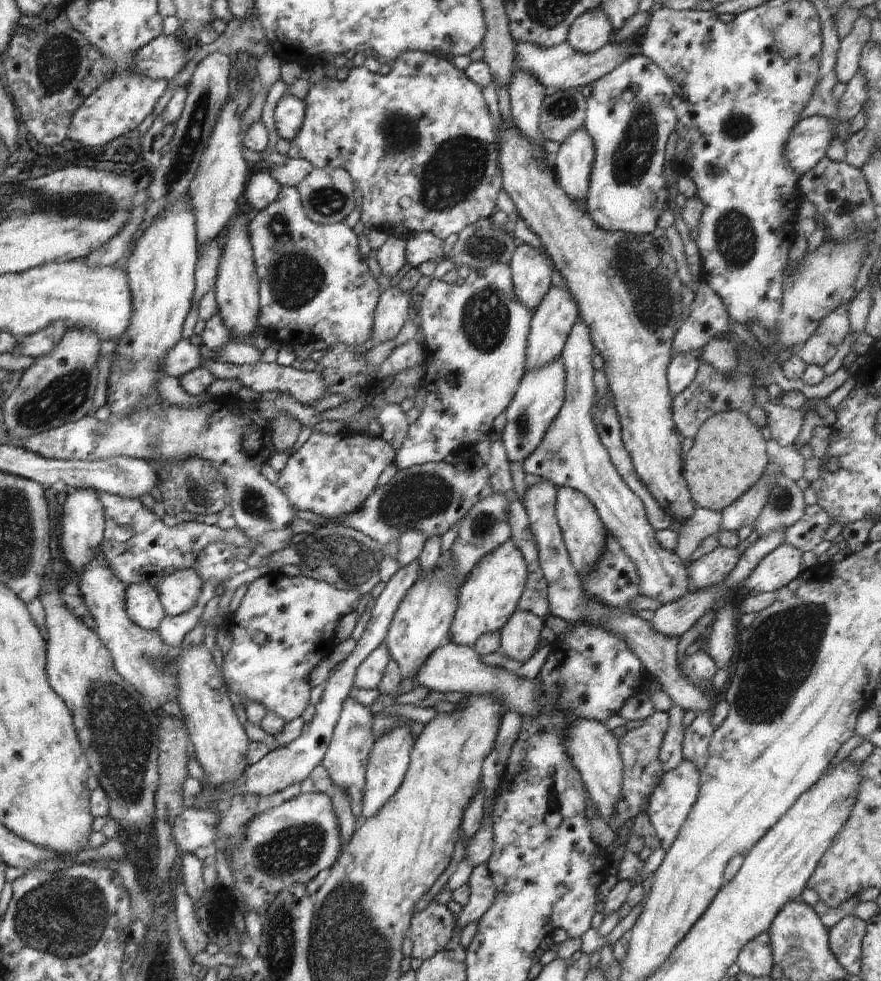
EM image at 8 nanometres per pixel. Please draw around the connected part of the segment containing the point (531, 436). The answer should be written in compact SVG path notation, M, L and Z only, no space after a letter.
M561 356L556 357L552 362L544 364L544 366L534 367L521 378L512 402L506 407L507 421L501 433L509 462L522 462L540 444L550 423L558 416L562 408L565 396L565 380L566 369Z

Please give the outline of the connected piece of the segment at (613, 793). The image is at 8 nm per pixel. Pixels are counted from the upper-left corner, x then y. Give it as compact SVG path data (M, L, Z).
M577 719L565 733L567 753L581 774L589 798L607 823L615 816L617 802L621 797L623 760L619 751L619 740L606 724L592 719Z

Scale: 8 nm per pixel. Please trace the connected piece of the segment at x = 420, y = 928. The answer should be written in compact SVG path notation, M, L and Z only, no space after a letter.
M430 901L420 912L410 919L409 936L413 945L413 958L432 958L453 936L454 914L447 905Z

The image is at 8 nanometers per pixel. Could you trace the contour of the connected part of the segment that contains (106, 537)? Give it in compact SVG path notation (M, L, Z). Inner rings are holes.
M96 491L95 495L105 512L101 555L112 572L127 585L144 580L155 581L161 575L190 568L198 551L214 541L228 541L236 548L245 546L252 551L255 547L255 543L237 526L226 530L198 520L169 527L137 498L121 497L106 491Z

